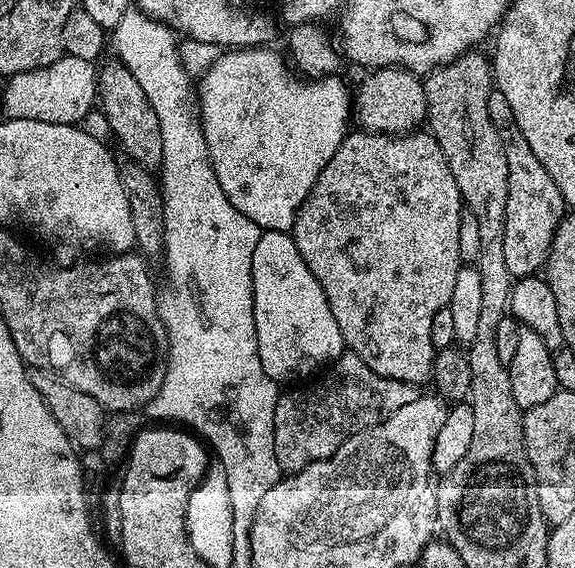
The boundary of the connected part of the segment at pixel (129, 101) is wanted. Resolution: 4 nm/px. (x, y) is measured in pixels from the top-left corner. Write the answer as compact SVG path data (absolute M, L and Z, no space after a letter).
M113 64L99 71L98 106L104 109L104 118L113 136L120 141L121 148L128 153L127 157L147 171L155 171L162 160L162 132L158 116L154 108L150 108L150 100L146 100L138 80L134 80L125 66Z

